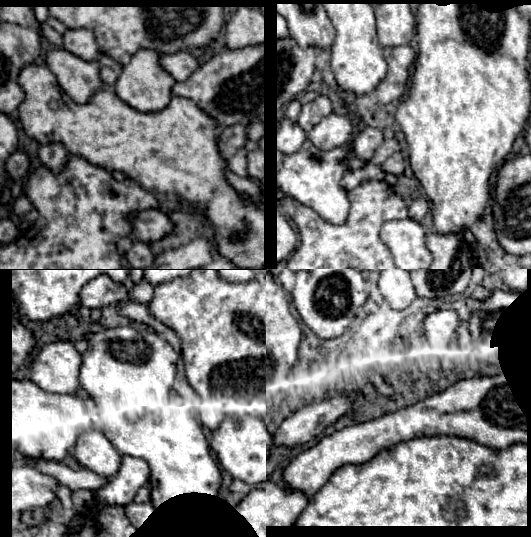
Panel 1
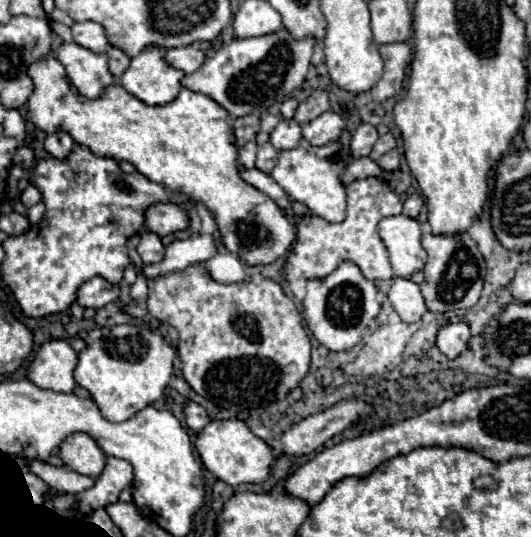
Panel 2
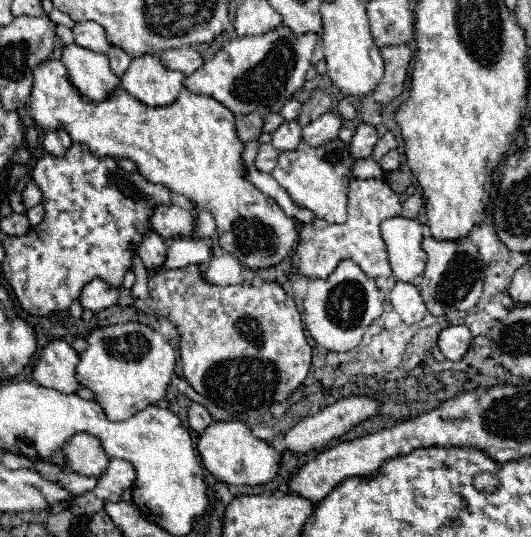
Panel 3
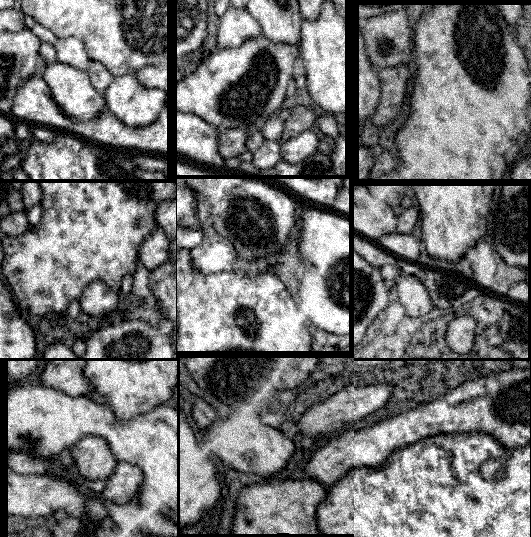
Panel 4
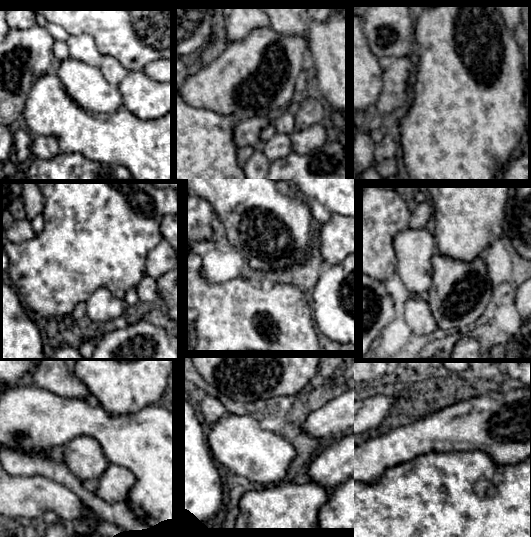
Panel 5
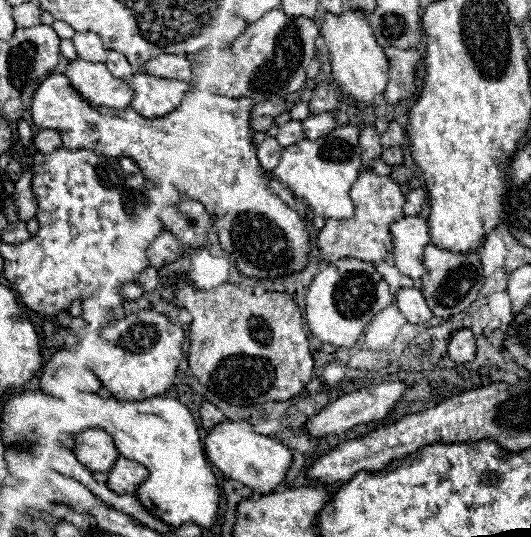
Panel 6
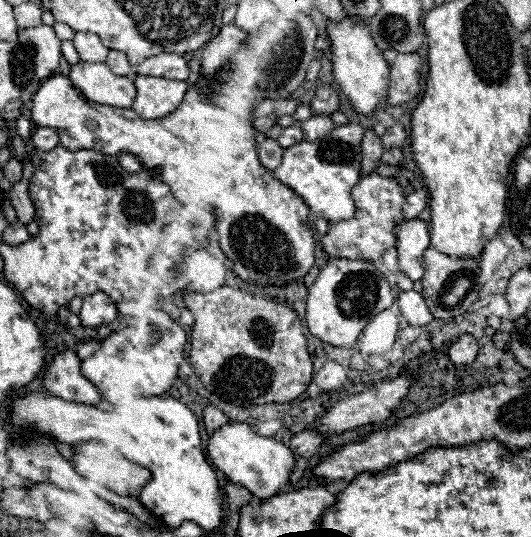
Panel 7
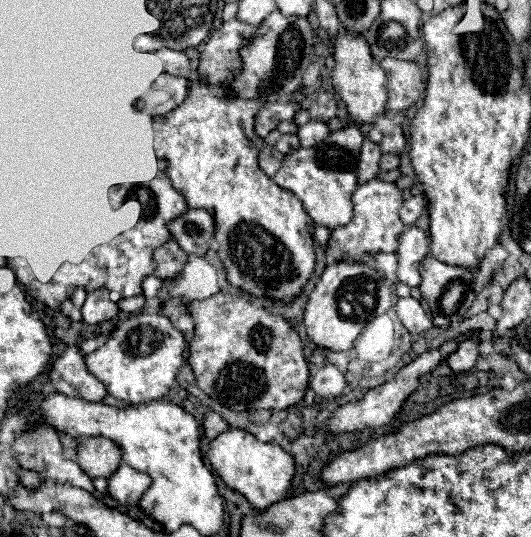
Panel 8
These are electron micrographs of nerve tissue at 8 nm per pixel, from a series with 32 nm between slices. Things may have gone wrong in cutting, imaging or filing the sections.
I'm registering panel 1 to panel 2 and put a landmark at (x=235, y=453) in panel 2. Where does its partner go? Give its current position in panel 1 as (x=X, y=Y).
(x=253, y=453)

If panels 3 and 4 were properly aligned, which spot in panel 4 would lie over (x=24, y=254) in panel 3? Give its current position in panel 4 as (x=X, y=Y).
(x=22, y=254)

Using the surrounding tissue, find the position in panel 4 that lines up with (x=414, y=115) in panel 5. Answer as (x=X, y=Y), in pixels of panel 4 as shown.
(x=414, y=127)

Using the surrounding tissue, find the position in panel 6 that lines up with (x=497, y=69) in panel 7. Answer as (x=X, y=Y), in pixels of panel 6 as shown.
(x=497, y=68)

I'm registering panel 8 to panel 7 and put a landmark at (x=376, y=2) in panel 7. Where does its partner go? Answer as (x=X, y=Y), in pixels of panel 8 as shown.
(x=374, y=7)

